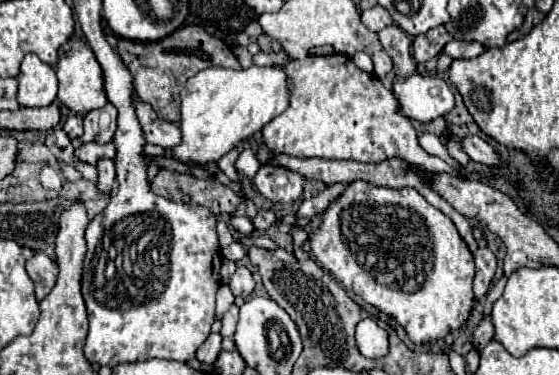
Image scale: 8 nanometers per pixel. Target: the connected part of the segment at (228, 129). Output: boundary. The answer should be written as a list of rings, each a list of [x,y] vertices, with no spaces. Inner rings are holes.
[[[210,67],[188,79],[180,91],[180,131],[182,143],[170,147],[174,159],[182,163],[216,163],[222,155],[234,149],[244,139],[252,137],[276,115],[288,107],[288,87],[284,69],[256,67],[250,69],[224,69]]]

